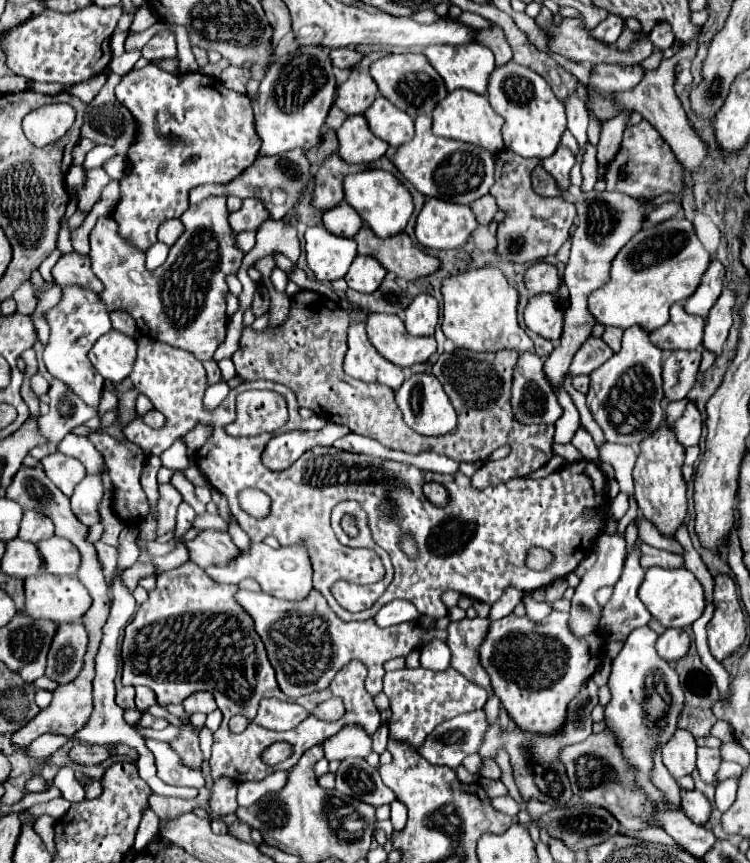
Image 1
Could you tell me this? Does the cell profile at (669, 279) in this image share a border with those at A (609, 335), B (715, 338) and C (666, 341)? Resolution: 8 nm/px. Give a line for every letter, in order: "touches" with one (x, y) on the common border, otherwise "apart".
A: touches (615, 326)
B: apart
C: touches (668, 316)

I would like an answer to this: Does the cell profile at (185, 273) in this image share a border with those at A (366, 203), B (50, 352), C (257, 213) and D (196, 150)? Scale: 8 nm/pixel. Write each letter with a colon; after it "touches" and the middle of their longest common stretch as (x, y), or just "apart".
A: apart
B: touches (103, 302)
C: touches (229, 224)
D: touches (124, 238)

